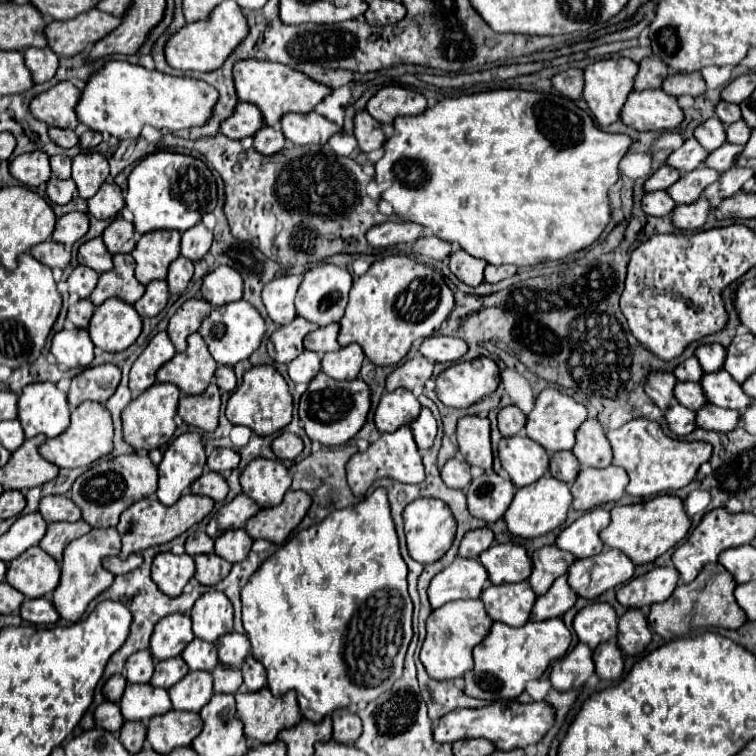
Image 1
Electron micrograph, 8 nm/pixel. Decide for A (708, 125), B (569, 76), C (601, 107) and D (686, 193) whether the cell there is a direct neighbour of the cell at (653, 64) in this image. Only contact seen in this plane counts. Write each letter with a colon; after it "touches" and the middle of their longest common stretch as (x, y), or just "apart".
A: apart
B: apart
C: touches (635, 76)
D: apart

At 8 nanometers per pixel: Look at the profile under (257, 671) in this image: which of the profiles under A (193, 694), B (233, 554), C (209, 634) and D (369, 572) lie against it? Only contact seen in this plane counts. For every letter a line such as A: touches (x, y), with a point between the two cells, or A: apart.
A: apart
B: apart
C: apart
D: touches (263, 667)

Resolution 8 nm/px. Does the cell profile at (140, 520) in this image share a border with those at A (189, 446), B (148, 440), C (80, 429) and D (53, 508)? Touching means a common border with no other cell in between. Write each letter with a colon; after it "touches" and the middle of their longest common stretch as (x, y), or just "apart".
A: touches (169, 505)
B: apart
C: apart
D: apart

